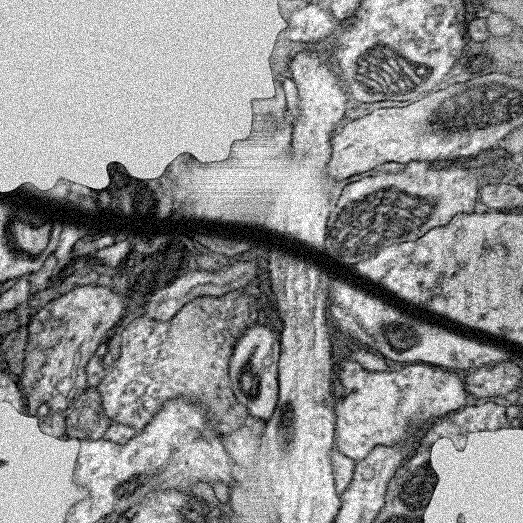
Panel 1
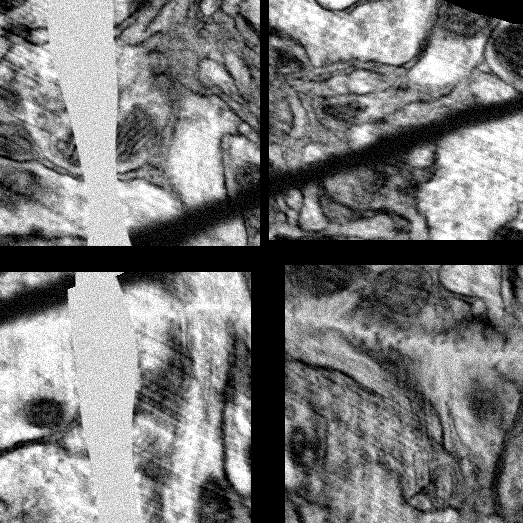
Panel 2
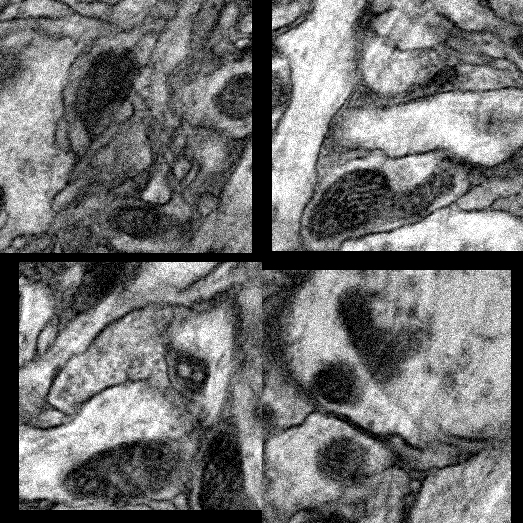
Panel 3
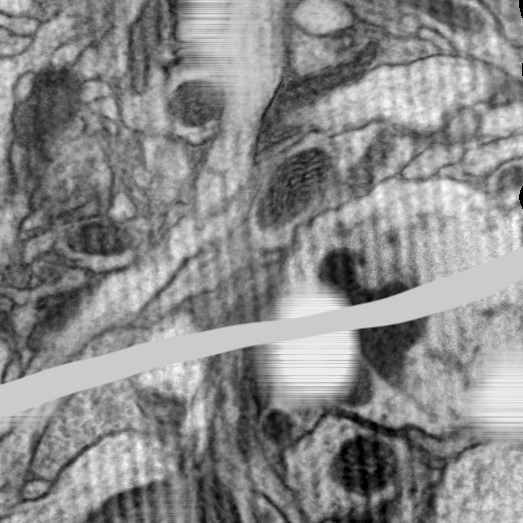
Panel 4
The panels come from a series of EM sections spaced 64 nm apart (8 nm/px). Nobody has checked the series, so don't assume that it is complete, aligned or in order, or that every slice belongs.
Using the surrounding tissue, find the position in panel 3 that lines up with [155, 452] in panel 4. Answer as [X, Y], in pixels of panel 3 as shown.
[173, 407]

